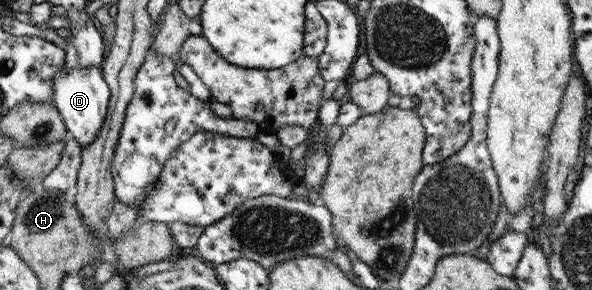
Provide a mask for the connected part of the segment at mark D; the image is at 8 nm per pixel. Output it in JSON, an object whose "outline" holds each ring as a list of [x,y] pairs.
{"outline":[[[67,67],[55,74],[54,105],[61,118],[66,122],[69,137],[87,147],[98,139],[101,129],[106,124],[110,108],[110,86],[102,72],[102,67]]]}

